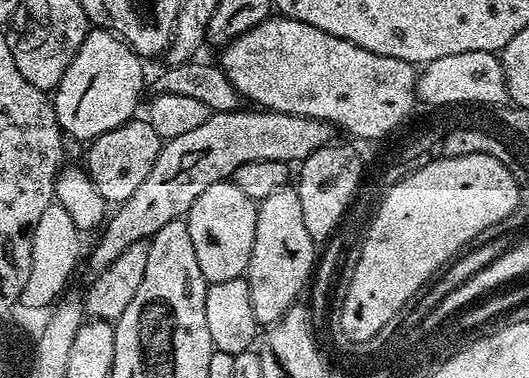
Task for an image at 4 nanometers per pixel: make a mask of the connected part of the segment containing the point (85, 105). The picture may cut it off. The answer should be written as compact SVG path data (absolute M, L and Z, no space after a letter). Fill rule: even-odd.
M93 27L88 33L88 37L82 42L82 46L78 50L78 54L74 54L74 58L70 62L70 66L66 70L66 74L62 74L60 85L54 90L54 107L56 109L56 117L60 123L61 133L65 137L71 138L73 136L76 140L84 140L83 142L90 142L94 138L98 138L102 134L106 134L108 130L114 130L118 126L122 126L128 120L133 119L137 115L136 107L140 104L140 91L146 88L146 80L144 84L144 64L145 61L137 56L135 50L129 46L124 40L114 32L106 32L102 28Z

